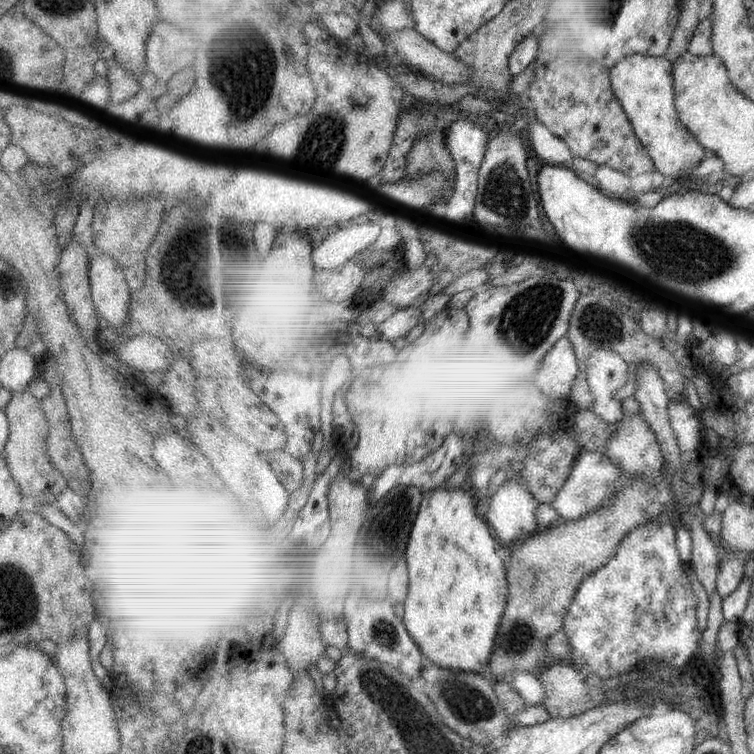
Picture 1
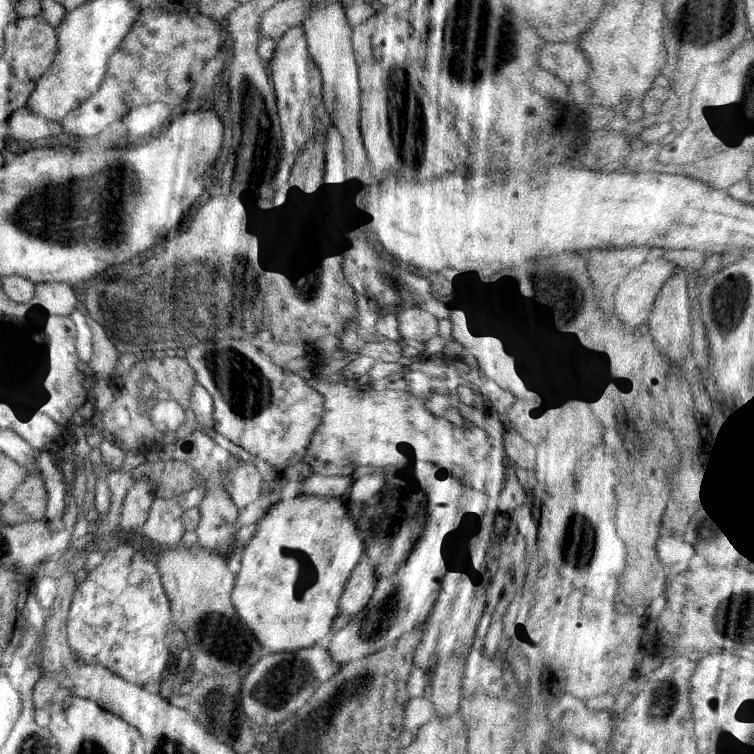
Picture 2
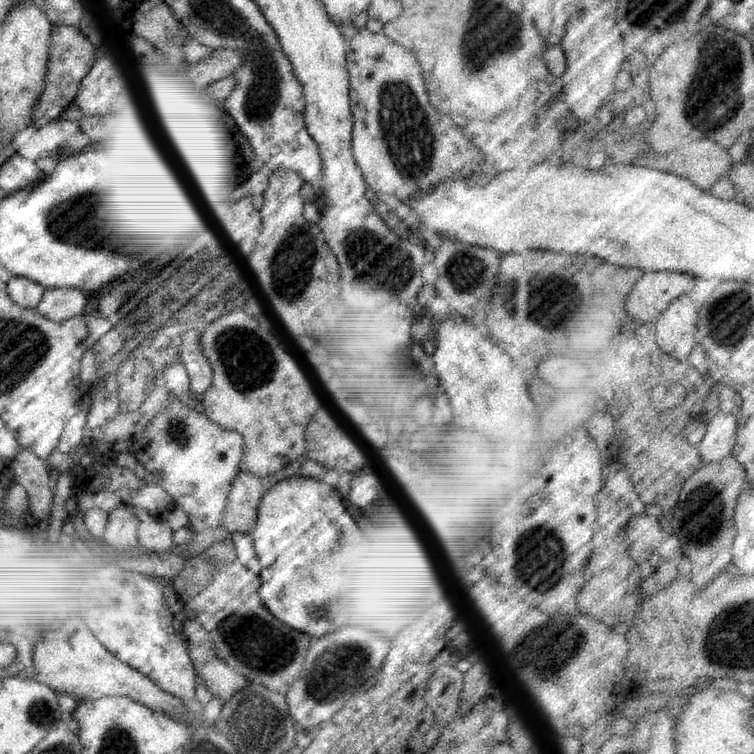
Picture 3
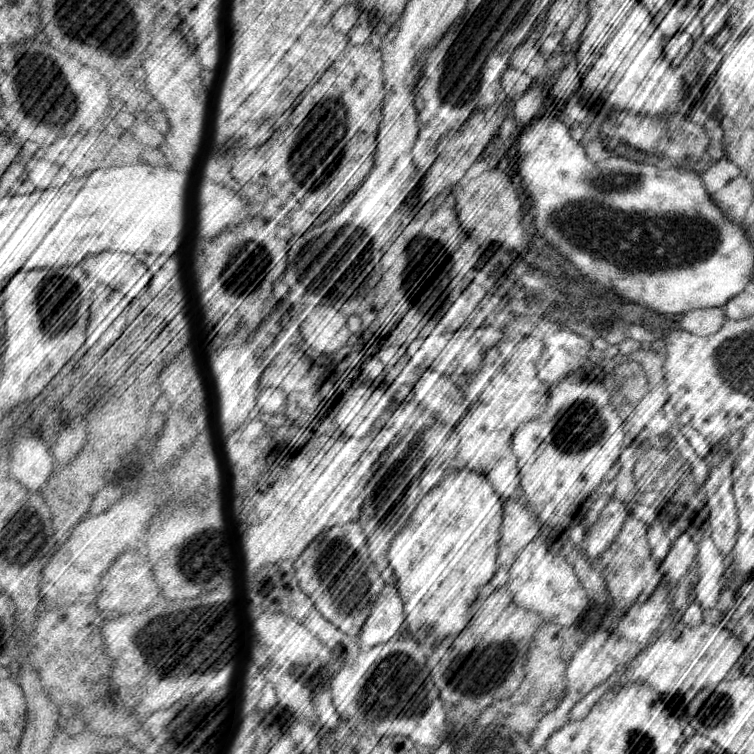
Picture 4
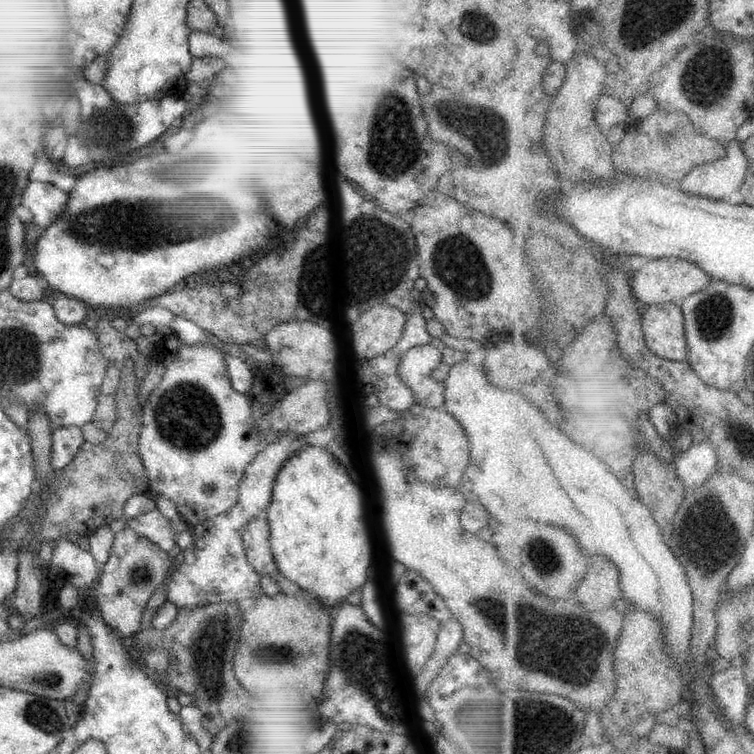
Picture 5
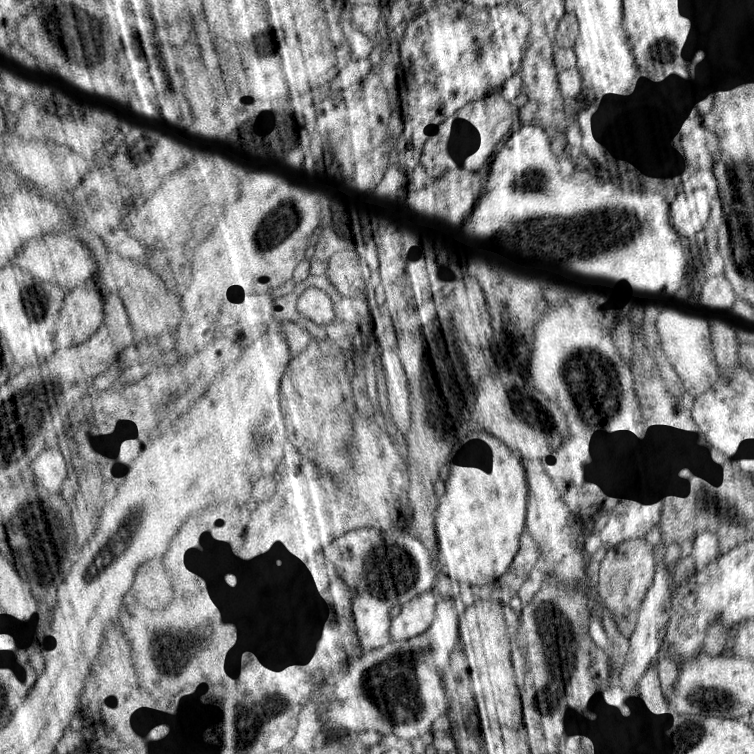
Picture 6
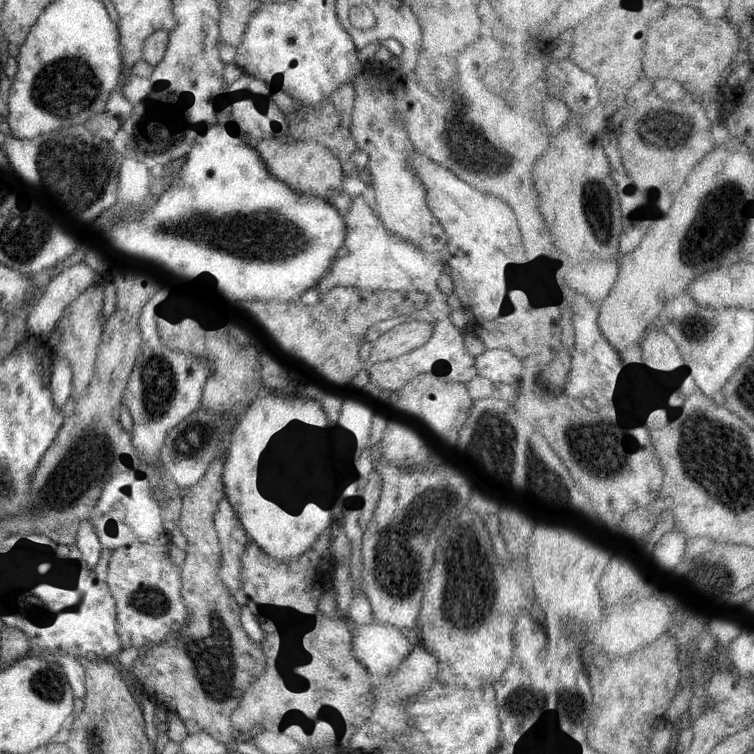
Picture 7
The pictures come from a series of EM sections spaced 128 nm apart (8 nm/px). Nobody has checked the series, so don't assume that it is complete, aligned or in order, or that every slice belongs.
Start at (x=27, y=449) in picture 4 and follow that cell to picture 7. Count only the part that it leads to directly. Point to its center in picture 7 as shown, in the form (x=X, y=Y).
(x=670, y=550)

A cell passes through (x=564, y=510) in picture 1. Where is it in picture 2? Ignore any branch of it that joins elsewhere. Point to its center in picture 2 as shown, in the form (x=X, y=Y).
(x=162, y=523)

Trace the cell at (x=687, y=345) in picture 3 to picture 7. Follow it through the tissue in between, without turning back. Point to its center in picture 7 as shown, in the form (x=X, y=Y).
(x=662, y=359)

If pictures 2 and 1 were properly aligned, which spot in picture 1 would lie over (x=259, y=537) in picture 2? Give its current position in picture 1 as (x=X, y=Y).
(x=477, y=512)

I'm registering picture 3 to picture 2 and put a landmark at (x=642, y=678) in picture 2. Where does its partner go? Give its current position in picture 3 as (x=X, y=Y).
(x=620, y=716)

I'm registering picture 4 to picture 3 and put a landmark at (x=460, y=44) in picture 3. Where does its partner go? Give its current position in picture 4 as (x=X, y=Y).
(x=265, y=58)

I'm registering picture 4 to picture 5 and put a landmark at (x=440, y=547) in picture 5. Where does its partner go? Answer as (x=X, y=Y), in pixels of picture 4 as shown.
(x=254, y=547)

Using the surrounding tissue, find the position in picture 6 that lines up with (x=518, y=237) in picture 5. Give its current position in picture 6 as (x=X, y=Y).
(x=228, y=199)

